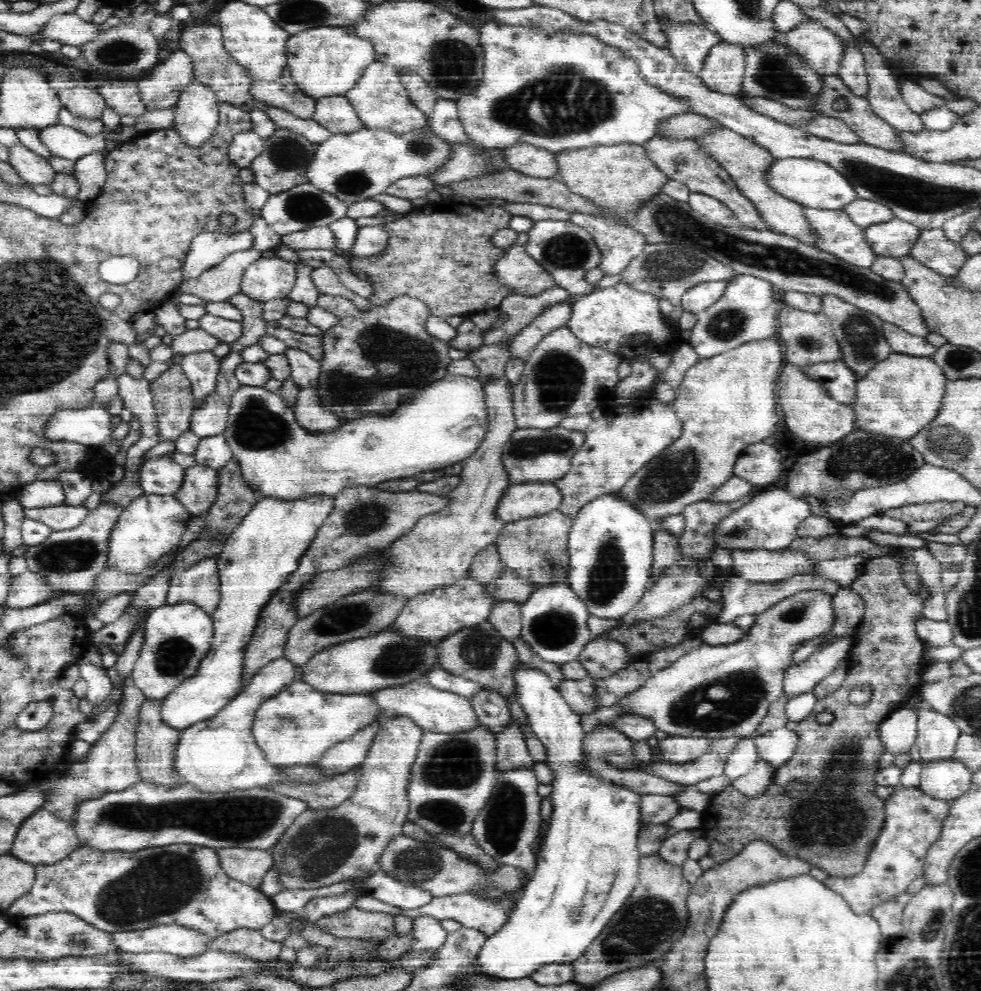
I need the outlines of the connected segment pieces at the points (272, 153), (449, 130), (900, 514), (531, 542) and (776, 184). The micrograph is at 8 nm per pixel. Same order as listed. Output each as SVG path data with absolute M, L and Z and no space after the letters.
M277 127L274 133L265 139L262 154L254 158L254 162L249 166L254 171L255 183L271 195L298 186L305 182L303 172L318 148L317 143L310 142L301 134Z
M438 97L434 103L432 112L428 115L429 127L434 134L441 136L450 143L464 143L464 145L472 145L476 149L488 149L482 146L475 146L468 140L465 135L464 127L459 119L456 101L443 99Z
M939 500L931 503L905 504L898 508L885 510L883 514L904 522L910 522L910 520L945 521L950 516L960 515L965 505L960 501Z
M556 509L506 523L494 544L497 545L500 559L508 572L537 585L558 583L565 581L569 572L567 538L572 525L573 519Z
M812 158L775 159L770 164L770 170L766 170L766 181L782 196L813 209L838 210L857 197L854 187L843 174L829 164Z

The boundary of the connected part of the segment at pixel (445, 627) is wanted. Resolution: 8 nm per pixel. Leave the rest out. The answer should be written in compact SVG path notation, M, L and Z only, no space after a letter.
M466 576L454 584L420 592L414 598L408 599L389 628L406 635L406 637L426 641L443 639L450 634L454 634L454 632L458 632L458 630L466 628L466 626L489 620L496 602L499 602L499 600L492 597L482 583Z

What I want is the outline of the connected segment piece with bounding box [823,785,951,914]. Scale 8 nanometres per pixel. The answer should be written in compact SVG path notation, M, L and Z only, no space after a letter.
M897 785L895 788L894 794L885 800L886 822L863 869L851 877L829 876L823 881L830 890L840 894L856 914L868 913L883 902L893 901L923 874L928 849L940 838L943 823L948 818L950 802L932 798L919 787Z

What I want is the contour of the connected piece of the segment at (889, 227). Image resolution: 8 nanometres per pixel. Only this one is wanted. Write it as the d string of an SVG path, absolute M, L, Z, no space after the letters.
M896 217L864 229L870 248L877 255L892 258L908 255L922 230L915 224Z

